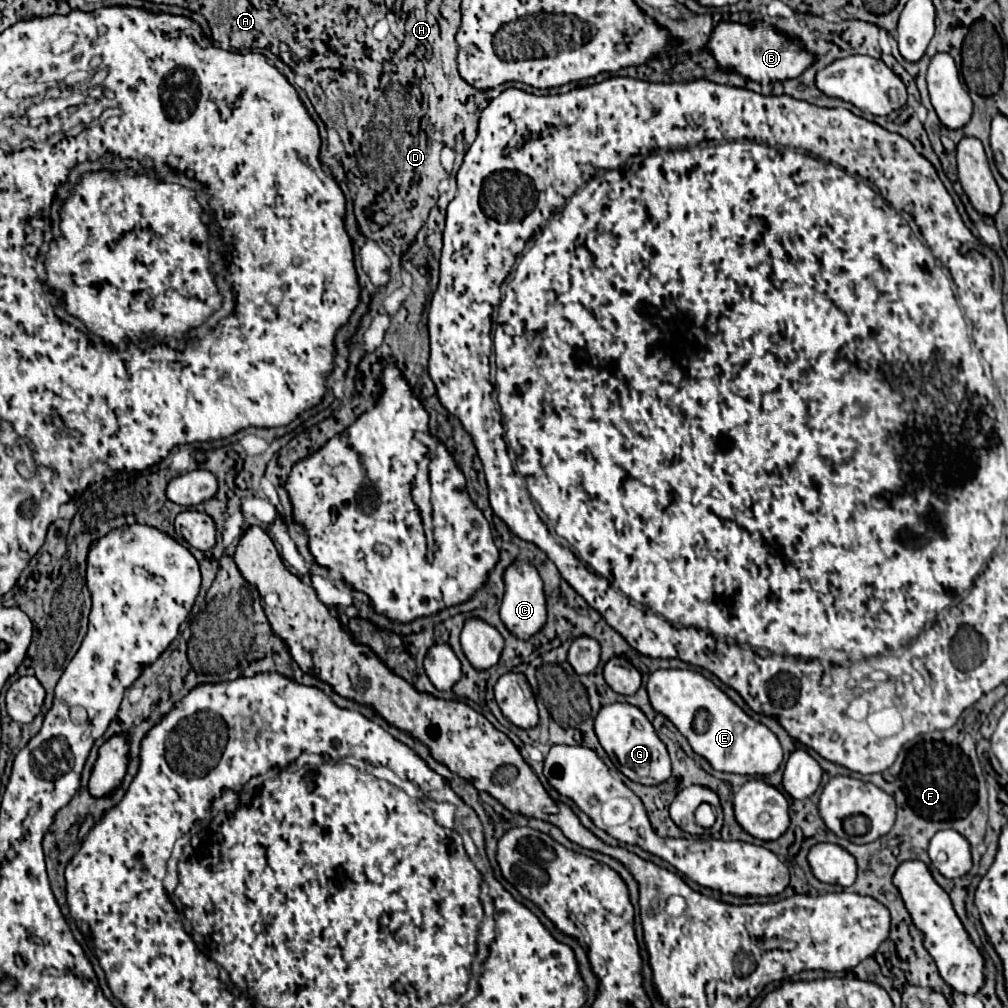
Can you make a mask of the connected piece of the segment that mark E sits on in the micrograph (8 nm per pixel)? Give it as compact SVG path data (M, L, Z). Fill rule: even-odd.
M659 669L649 675L647 693L651 707L659 715L667 717L689 741L691 749L707 759L715 771L765 777L779 769L783 761L783 749L775 733L771 733L759 721L753 721L701 673L691 669Z

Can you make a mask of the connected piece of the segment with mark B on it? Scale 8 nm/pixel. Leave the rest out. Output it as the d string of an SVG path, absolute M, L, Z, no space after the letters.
M721 23L711 35L709 49L715 53L721 69L739 71L741 75L759 83L799 77L813 63L813 57L805 53L797 41L787 41L767 23L757 23L753 27L745 27L739 23Z

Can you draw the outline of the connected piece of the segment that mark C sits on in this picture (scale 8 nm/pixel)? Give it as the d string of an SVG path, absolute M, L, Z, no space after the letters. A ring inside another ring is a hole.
M517 559L505 571L505 597L501 603L501 621L517 639L531 639L531 635L537 635L547 623L547 603L545 603L543 581L535 571L535 567L529 565L527 561Z

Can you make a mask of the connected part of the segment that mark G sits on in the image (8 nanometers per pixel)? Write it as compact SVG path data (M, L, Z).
M613 703L599 711L595 719L595 733L601 747L613 759L615 767L635 783L659 785L671 777L671 761L665 743L657 737L649 719L629 703Z

